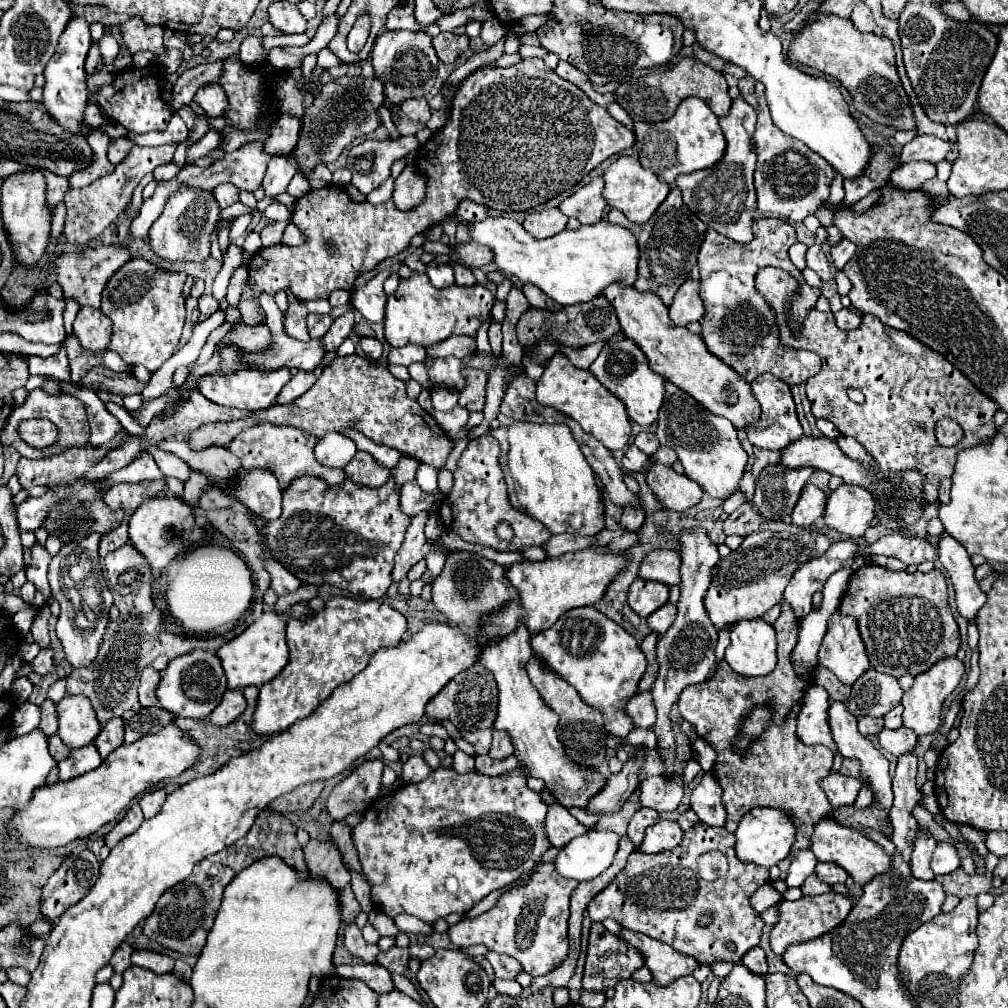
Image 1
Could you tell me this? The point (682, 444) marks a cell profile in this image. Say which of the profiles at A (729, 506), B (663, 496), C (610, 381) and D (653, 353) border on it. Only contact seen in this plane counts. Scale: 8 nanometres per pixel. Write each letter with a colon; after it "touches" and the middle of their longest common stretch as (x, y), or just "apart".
A: touches (731, 494)
B: touches (694, 481)
C: touches (662, 402)
D: touches (702, 404)

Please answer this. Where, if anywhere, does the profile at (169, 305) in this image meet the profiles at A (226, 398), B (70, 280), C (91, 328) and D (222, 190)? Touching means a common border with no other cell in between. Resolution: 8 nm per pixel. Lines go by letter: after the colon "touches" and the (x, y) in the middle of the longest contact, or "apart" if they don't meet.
A: apart
B: touches (109, 278)
C: touches (111, 325)
D: apart

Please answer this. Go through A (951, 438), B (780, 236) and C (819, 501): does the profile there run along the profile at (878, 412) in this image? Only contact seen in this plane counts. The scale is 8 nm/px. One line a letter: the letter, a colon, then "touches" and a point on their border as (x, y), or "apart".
A: touches (954, 422)
B: touches (790, 314)
C: apart

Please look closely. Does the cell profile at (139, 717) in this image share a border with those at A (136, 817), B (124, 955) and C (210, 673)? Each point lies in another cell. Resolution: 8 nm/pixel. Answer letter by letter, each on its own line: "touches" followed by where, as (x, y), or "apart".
A: apart
B: apart
C: touches (169, 710)

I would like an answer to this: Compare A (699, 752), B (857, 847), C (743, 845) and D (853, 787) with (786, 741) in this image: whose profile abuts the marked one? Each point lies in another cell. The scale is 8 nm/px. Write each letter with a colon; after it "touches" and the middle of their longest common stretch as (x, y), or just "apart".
A: touches (712, 748)
B: touches (814, 825)
C: touches (772, 808)
D: touches (824, 792)

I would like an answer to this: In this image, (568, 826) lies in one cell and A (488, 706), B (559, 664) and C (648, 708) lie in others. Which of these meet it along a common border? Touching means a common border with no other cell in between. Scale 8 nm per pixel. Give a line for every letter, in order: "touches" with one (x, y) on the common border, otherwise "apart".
A: apart
B: apart
C: apart

